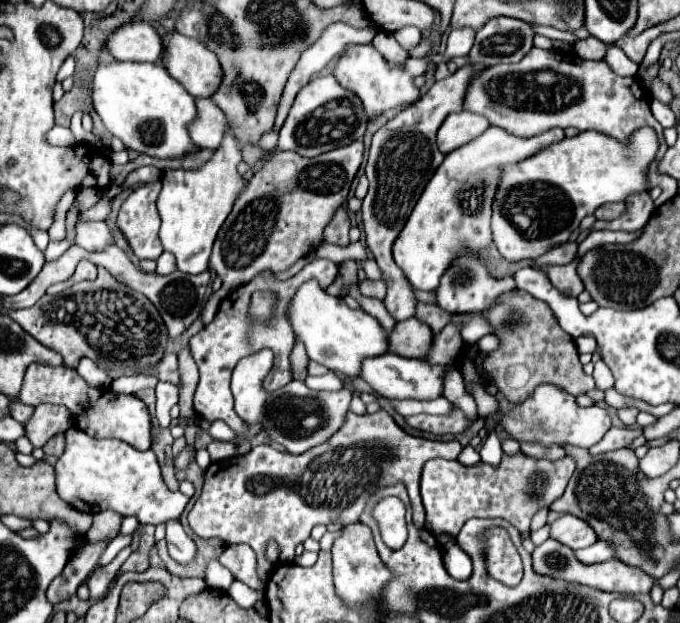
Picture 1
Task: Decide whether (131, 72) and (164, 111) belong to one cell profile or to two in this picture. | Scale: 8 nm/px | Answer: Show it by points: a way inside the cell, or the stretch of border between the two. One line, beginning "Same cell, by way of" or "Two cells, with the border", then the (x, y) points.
Same cell, by way of (142, 87)

